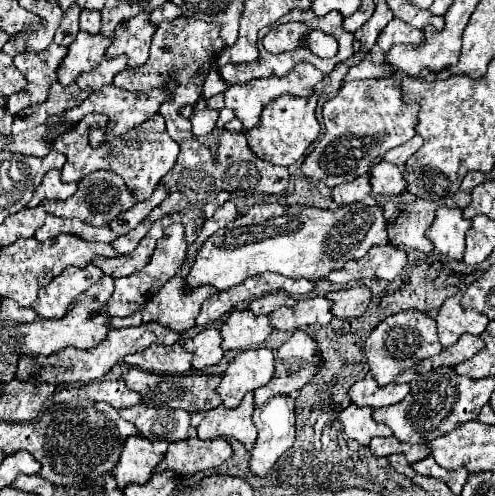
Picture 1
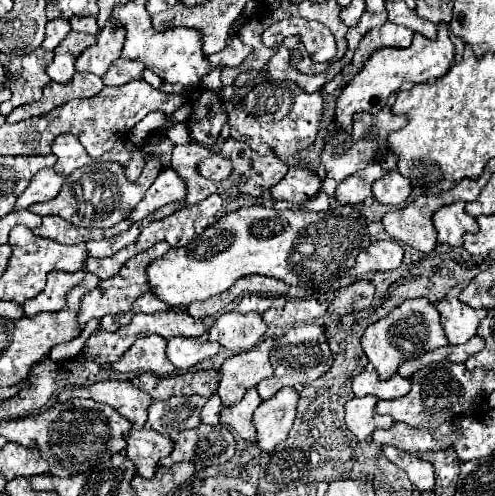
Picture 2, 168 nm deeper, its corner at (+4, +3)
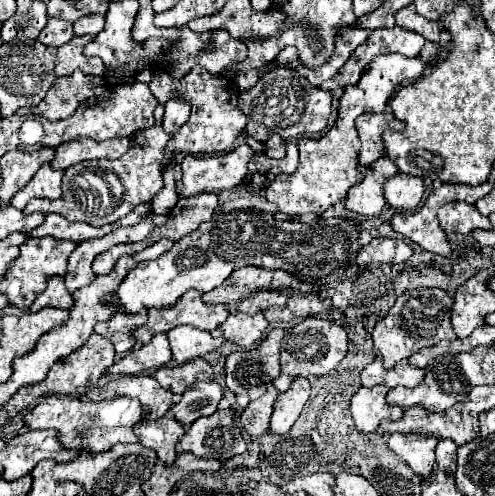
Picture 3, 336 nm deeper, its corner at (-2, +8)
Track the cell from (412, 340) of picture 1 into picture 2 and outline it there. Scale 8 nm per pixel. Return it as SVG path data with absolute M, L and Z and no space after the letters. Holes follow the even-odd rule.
M421 297L421 299L403 301L387 317L383 317L377 323L369 325L365 329L365 335L361 337L361 345L363 345L365 355L369 357L373 367L377 369L379 377L385 381L397 371L397 367L403 361L417 359L421 355L425 355L427 351L445 347L445 345L449 345L449 341L447 341L447 337L443 333L443 327L439 323L437 307L429 299Z

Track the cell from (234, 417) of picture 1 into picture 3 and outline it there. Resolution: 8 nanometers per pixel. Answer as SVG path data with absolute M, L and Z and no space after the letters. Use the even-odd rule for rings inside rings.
M267 384L267 392L259 400L251 400L241 414L241 426L251 436L261 436L269 430L269 418L273 412L273 402L277 398L277 390L273 384Z

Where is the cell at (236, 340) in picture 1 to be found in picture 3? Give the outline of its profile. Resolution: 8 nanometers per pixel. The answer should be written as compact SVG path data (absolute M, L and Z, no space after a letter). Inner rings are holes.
M237 312L229 314L229 318L217 330L213 330L213 336L221 334L225 340L239 344L241 348L251 348L261 340L267 324L269 322L265 320L263 312L257 312L253 316Z

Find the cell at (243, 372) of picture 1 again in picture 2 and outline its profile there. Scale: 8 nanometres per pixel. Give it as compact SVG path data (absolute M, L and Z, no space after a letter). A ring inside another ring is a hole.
M265 339L249 351L233 355L225 359L221 365L221 381L219 381L219 397L223 405L235 405L241 401L247 389L255 387L259 381L269 379L273 375L273 367L269 363L269 351L273 347L273 339Z

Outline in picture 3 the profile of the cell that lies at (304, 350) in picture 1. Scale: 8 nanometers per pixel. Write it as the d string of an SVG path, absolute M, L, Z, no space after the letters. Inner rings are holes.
M305 318L293 330L285 332L281 342L281 374L273 380L277 392L285 392L297 376L321 376L331 372L347 354L347 332L343 326L321 320L321 318Z

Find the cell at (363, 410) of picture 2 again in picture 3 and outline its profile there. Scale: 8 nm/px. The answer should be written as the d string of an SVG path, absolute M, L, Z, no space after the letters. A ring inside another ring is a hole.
M387 386L359 388L355 392L355 396L351 398L351 416L353 416L359 432L365 432L365 434L375 432L383 418L399 420L403 416L401 408L389 406L385 402L387 392L389 392Z

